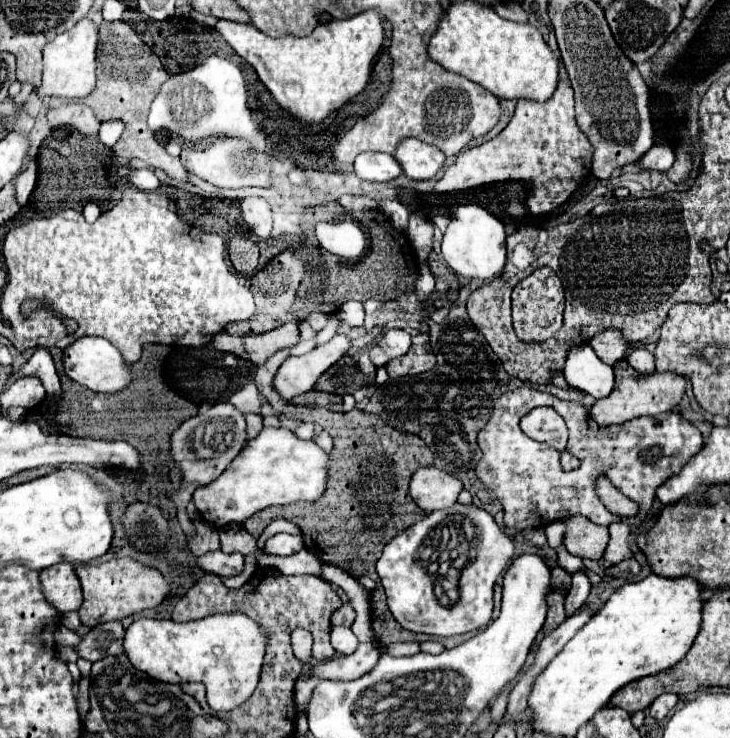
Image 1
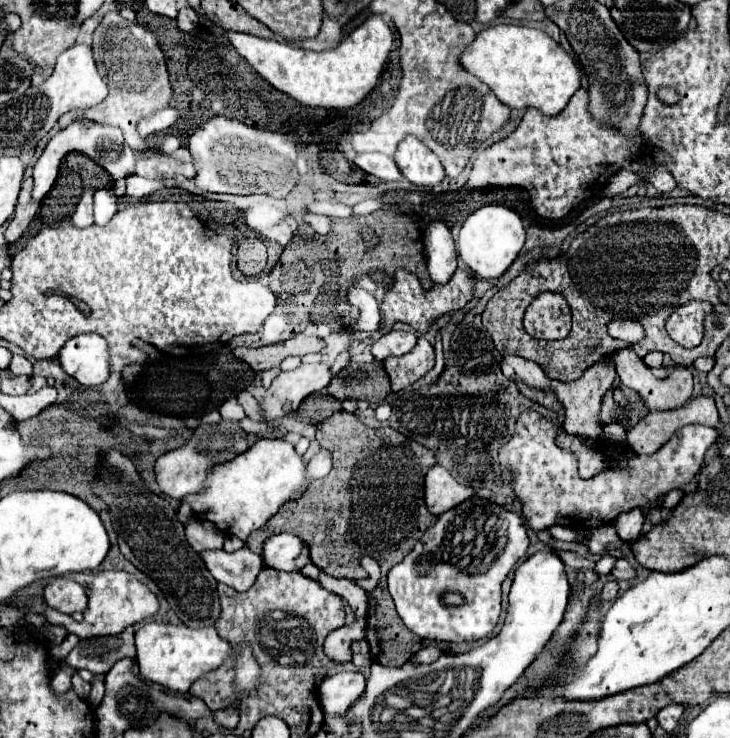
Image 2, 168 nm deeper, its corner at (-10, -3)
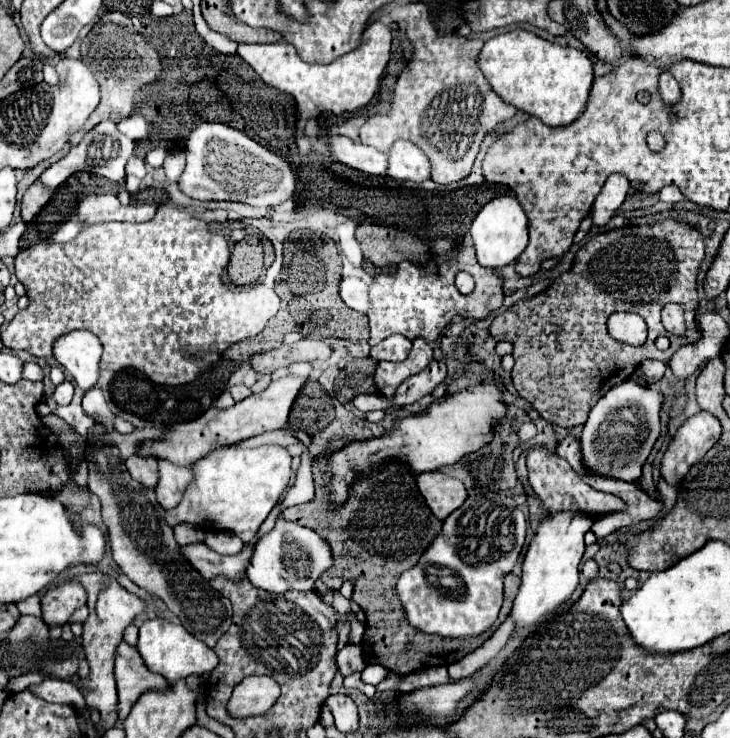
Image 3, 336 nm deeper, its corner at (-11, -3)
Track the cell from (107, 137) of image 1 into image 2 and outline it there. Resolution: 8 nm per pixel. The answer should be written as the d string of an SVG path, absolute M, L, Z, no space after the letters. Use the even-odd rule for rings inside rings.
M72 123L70 127L62 129L60 133L56 133L50 143L46 145L42 157L38 159L38 163L34 165L34 191L32 197L34 201L40 201L54 185L58 171L60 171L60 163L68 153L82 153L88 159L92 159L94 163L98 163L100 167L104 167L112 179L124 179L132 173L136 173L136 153L128 147L128 143L122 137L122 131L118 127L112 125L100 125L100 123Z

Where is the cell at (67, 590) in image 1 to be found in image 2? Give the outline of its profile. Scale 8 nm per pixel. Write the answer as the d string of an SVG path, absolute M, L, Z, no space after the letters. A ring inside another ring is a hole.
M56 579L44 589L44 599L48 607L72 615L74 611L84 611L86 609L86 591L82 585L70 581L70 579Z

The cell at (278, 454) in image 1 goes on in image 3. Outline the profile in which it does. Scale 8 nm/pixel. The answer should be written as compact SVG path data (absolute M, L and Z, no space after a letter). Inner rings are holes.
M263 445L255 449L221 449L201 457L195 465L195 479L185 489L181 503L167 511L171 527L195 523L207 531L231 531L243 543L249 543L259 525L267 519L273 505L291 483L291 455L285 447Z

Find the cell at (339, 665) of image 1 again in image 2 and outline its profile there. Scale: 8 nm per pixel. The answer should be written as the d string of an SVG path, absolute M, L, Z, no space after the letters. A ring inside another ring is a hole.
M338 673L326 677L320 685L320 703L326 715L342 715L364 693L366 679L362 673Z

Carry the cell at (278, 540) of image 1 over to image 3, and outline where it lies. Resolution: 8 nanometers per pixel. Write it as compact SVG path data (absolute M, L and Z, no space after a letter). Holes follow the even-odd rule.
M277 519L273 531L261 537L255 545L255 553L247 567L247 579L265 591L283 593L289 589L311 589L319 575L331 567L331 549L329 545L311 529L297 523Z

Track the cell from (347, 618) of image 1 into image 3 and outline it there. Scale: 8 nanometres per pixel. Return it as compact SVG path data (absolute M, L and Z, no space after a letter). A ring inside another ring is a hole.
M347 643L341 651L337 651L335 663L337 663L337 669L341 671L343 677L347 677L353 671L365 669L365 659L363 659L361 649L357 645L351 645L351 643Z

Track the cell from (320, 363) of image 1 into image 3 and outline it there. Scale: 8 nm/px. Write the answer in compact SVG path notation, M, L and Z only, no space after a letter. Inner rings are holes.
M287 375L283 379L273 381L263 393L251 395L243 399L241 403L235 403L229 409L217 409L211 407L207 409L199 419L189 421L189 423L177 423L173 425L163 439L159 441L143 441L139 447L139 455L153 455L159 459L169 459L177 465L183 463L195 463L203 455L207 455L215 445L227 445L227 443L237 443L241 439L249 439L255 435L261 435L265 431L273 429L283 429L289 421L291 407L301 391L301 387L309 381L309 377L297 377L297 375Z

